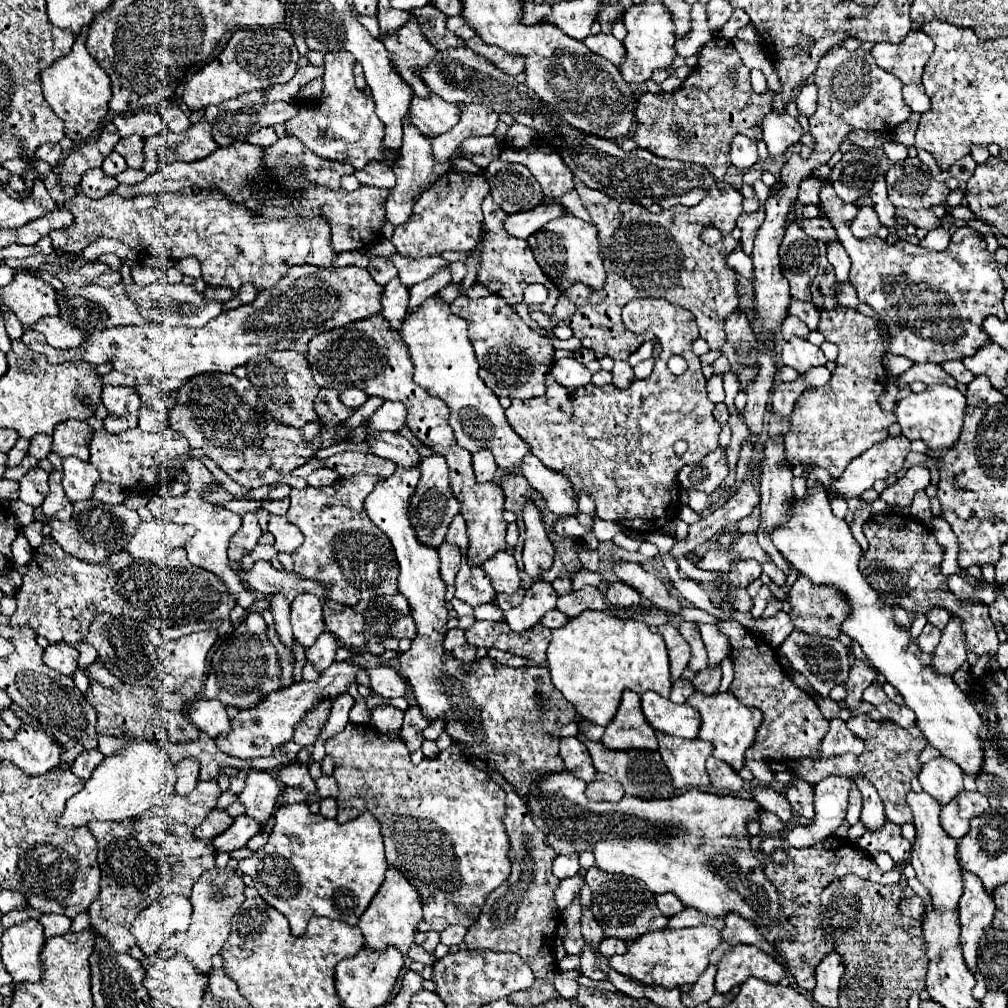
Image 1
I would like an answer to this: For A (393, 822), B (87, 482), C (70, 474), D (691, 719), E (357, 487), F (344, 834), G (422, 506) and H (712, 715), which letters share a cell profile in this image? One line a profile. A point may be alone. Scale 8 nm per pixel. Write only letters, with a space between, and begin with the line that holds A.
A
B C
D
E
F
G
H

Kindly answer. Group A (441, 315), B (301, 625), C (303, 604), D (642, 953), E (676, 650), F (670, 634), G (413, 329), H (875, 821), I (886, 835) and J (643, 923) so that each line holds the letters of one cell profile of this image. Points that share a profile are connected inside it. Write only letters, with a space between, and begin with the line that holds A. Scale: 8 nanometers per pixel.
A G
B C
D
E F
H
I
J

